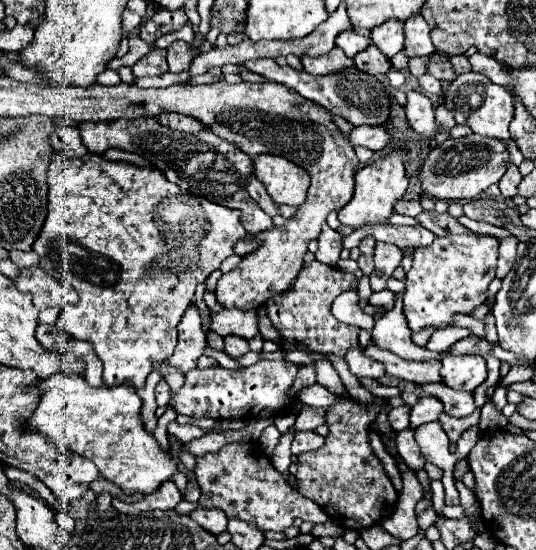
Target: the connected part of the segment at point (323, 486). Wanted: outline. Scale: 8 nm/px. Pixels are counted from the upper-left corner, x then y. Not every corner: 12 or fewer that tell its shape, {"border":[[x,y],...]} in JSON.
{"border":[[335,394],[299,454],[305,498],[339,526],[391,516],[399,492],[369,444],[379,408]]}

